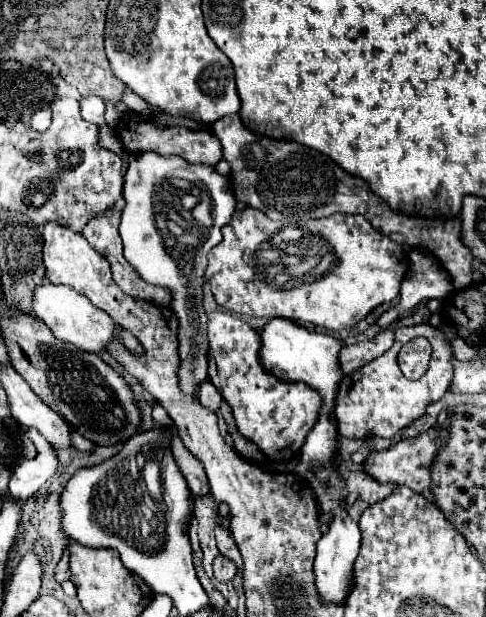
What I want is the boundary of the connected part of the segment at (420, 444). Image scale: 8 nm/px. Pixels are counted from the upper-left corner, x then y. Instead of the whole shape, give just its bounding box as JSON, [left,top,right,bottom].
[364,429,448,493]

